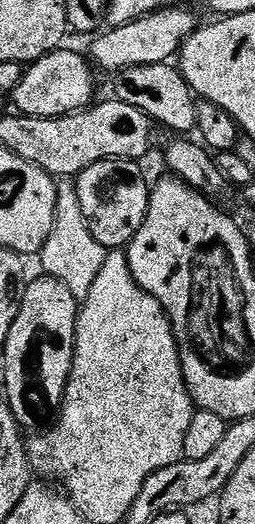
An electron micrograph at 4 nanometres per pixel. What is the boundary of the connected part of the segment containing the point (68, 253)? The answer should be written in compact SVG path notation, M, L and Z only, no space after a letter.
M64 181L56 188L56 216L50 229L50 237L38 253L38 260L44 266L43 274L49 279L62 281L70 293L74 293L77 301L83 301L90 293L90 285L94 285L94 277L102 270L102 261L106 261L108 251L98 241L94 241L94 233L90 233L90 225L86 225L86 217L82 217L82 205L78 202L76 184Z

